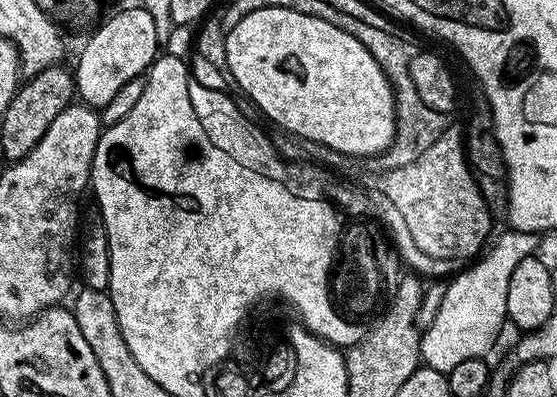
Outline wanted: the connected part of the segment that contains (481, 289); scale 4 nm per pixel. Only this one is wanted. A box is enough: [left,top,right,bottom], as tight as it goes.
[420,231,537,374]

